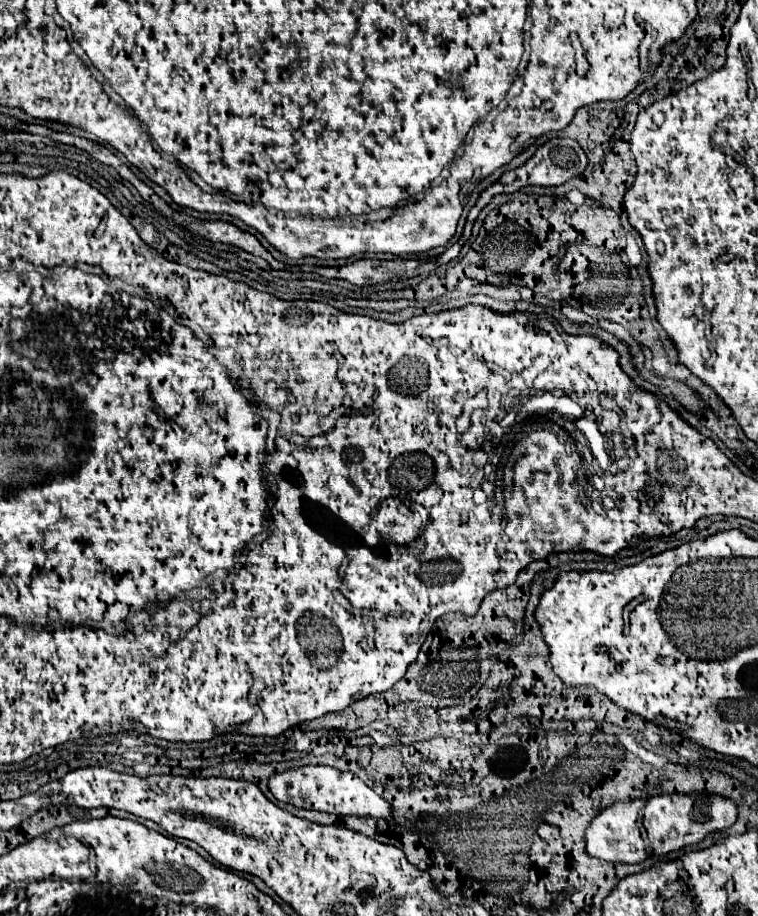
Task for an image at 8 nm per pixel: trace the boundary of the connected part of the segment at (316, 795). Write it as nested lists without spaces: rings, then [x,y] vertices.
[[[304,765],[282,773],[274,773],[268,779],[268,789],[278,801],[304,809],[326,811],[334,815],[364,815],[374,819],[392,819],[390,803],[378,797],[364,781],[360,781],[360,777],[356,777],[354,773],[338,771],[328,765]]]

